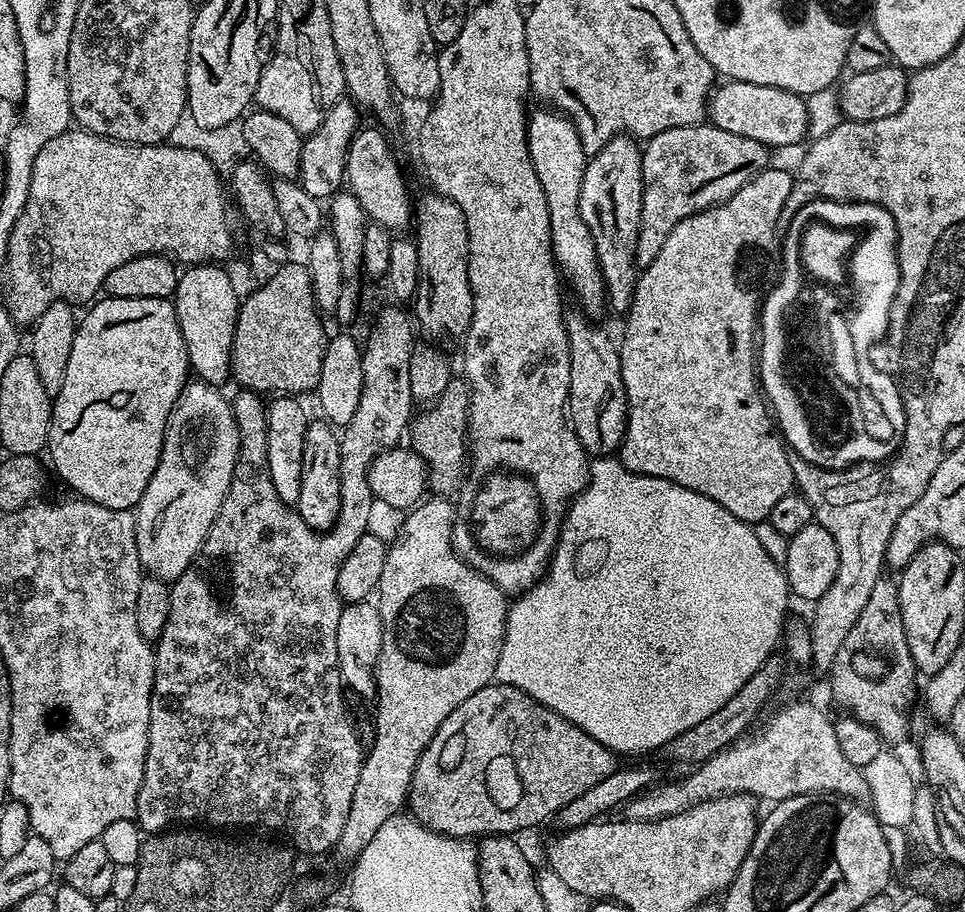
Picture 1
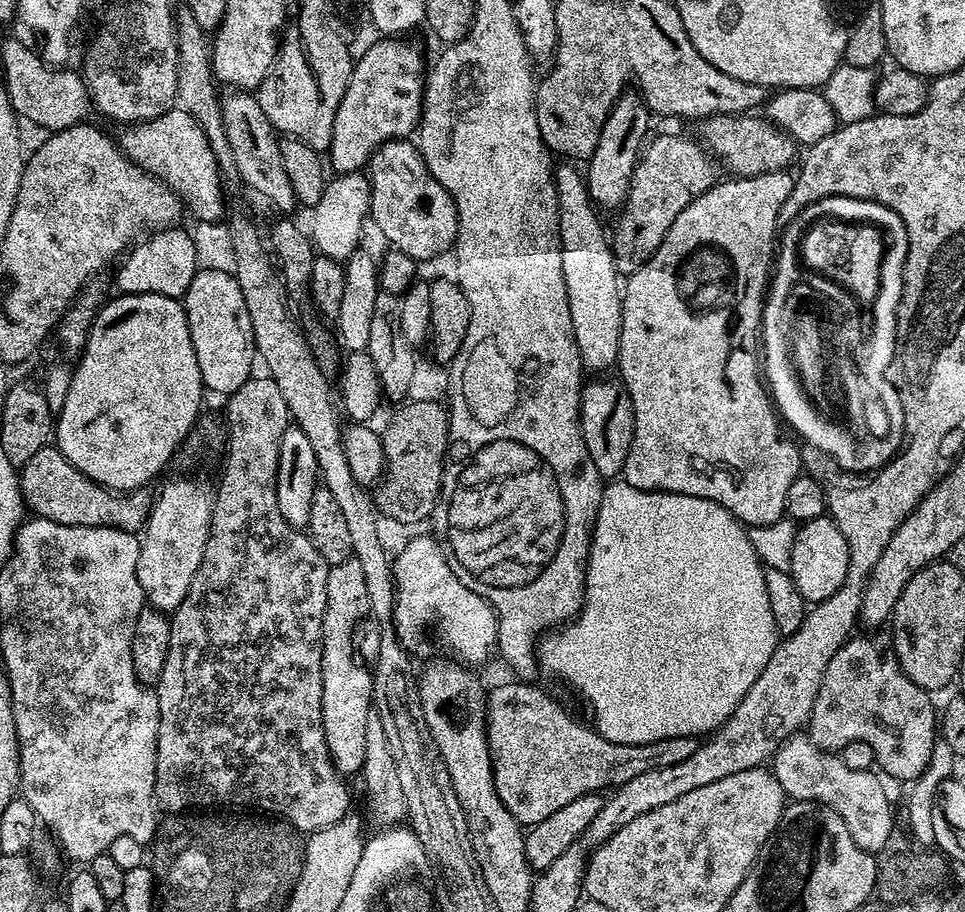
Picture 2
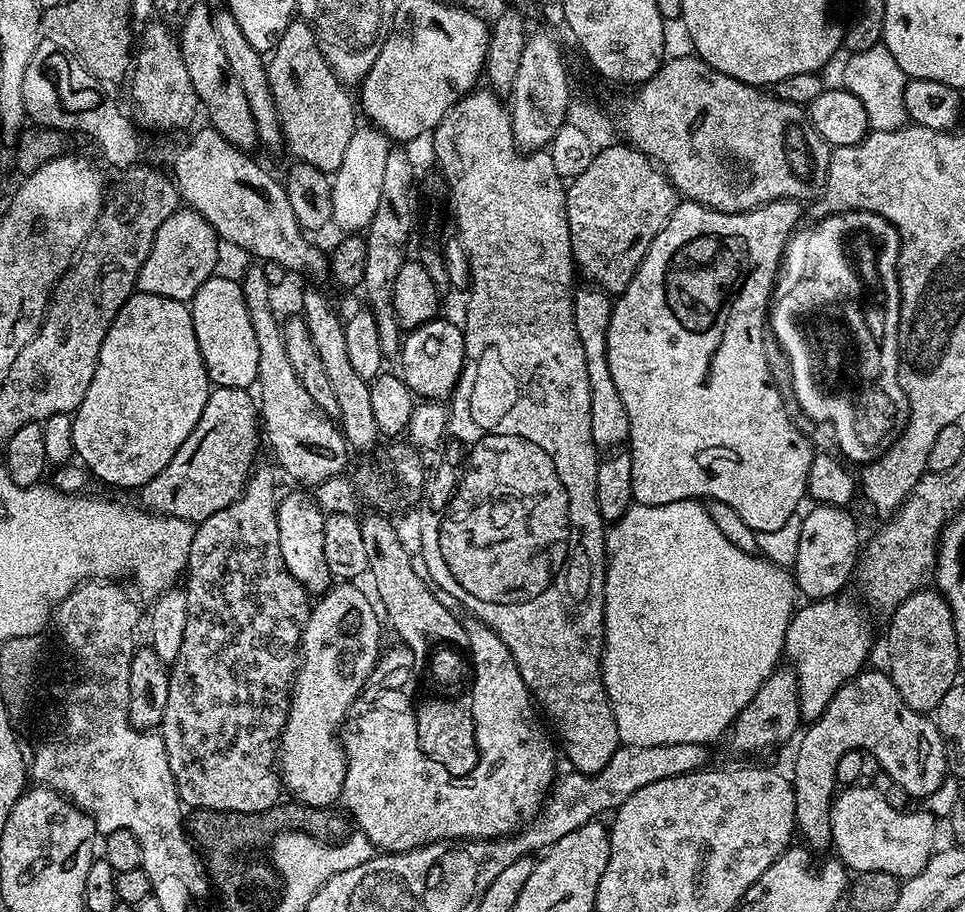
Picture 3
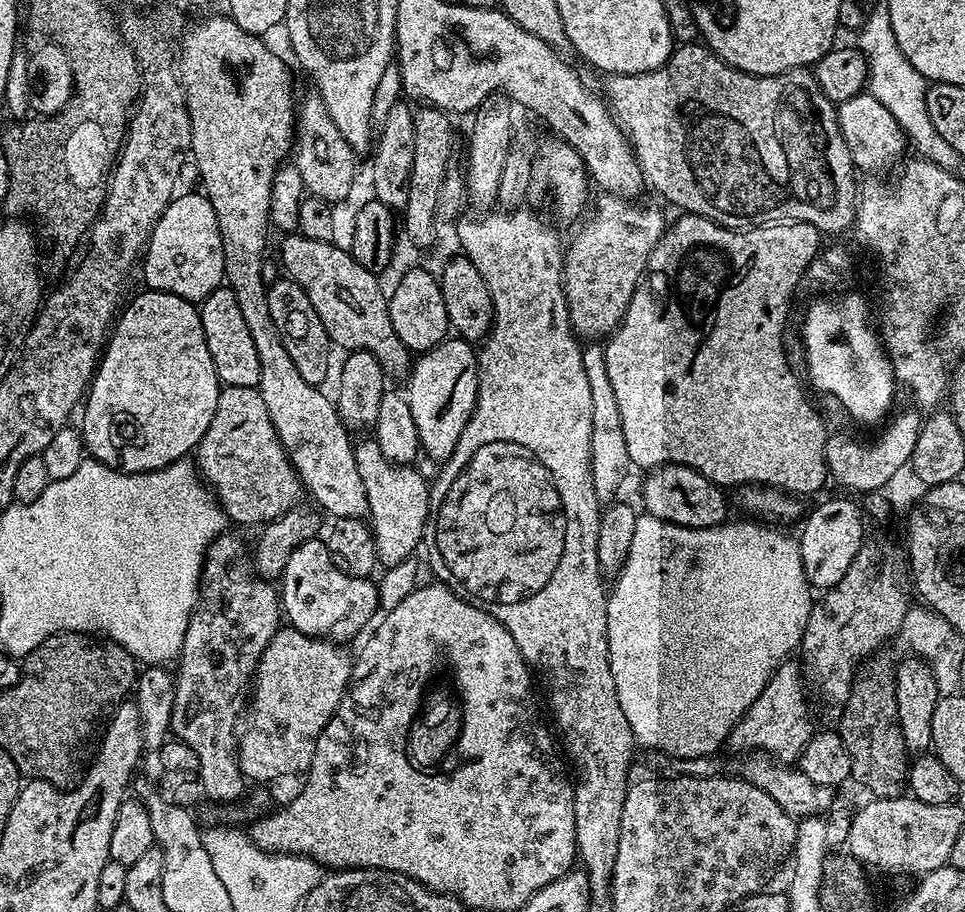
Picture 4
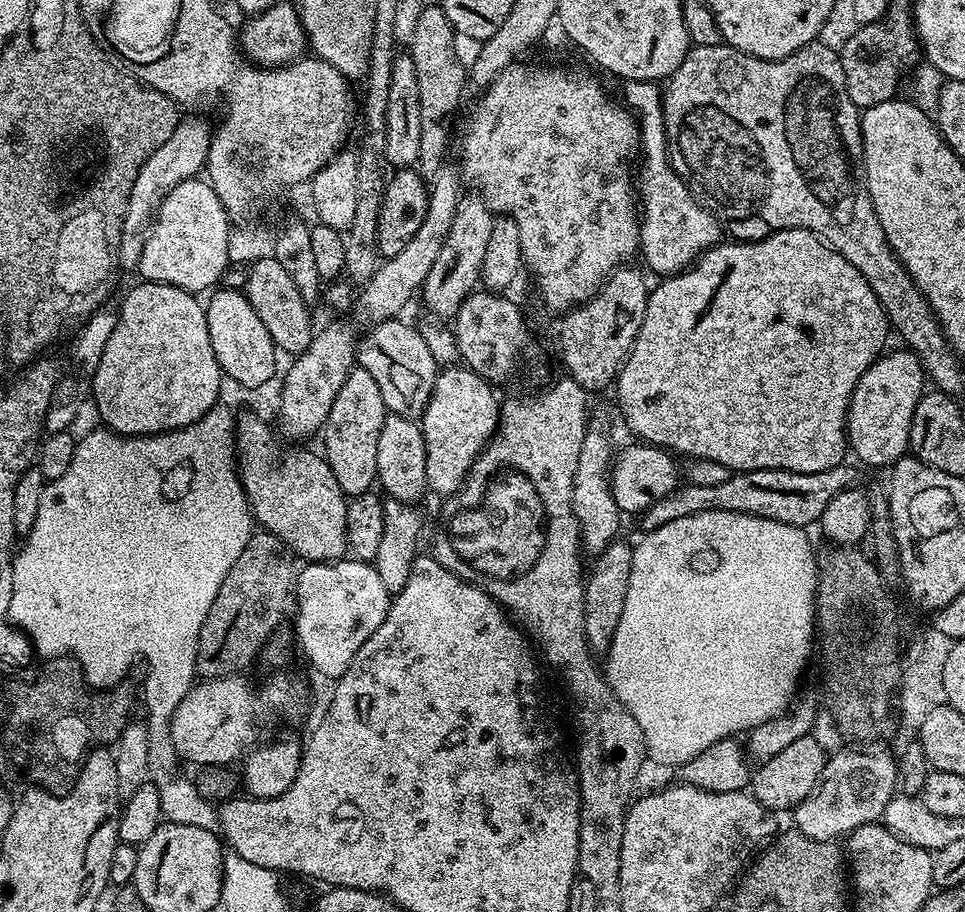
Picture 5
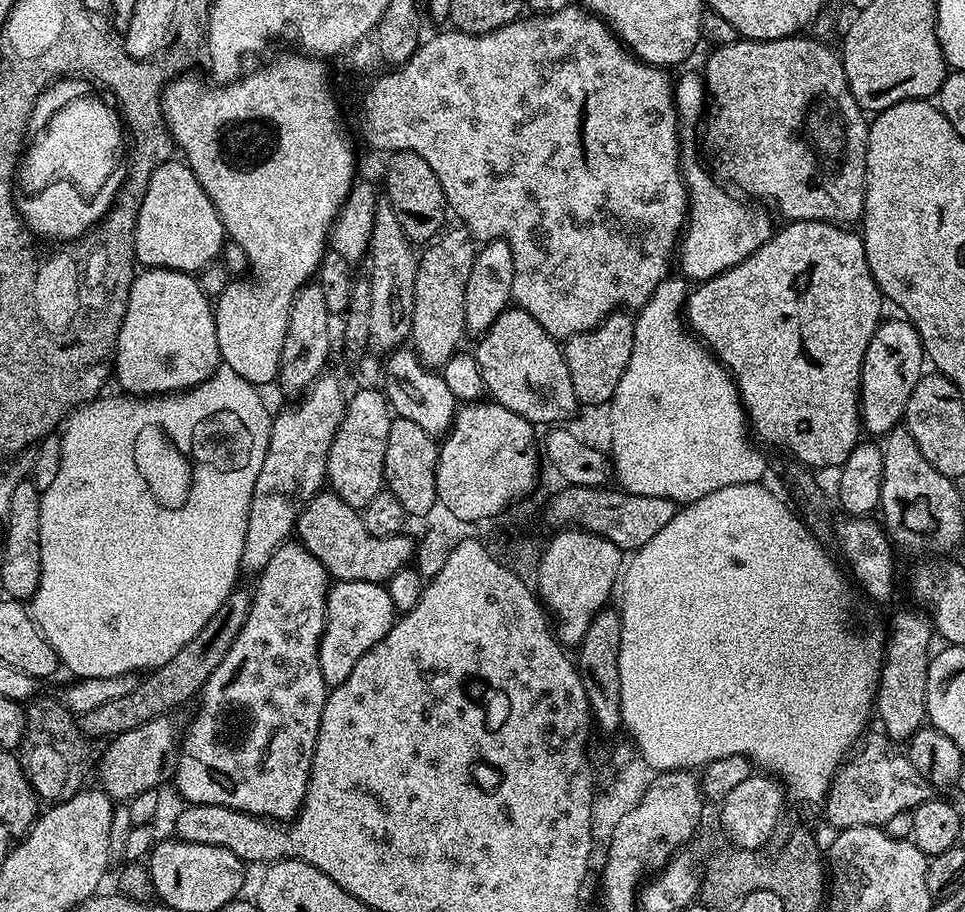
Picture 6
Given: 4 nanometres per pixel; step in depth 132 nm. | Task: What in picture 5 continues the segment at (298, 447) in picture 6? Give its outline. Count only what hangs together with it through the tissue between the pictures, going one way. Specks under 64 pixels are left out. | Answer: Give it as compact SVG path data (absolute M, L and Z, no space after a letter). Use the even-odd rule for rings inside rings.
M455 163L442 167L436 168L438 169L436 177L430 180L426 218L422 218L422 226L418 226L414 238L410 238L406 246L402 246L399 254L387 257L363 285L364 293L361 296L359 293L355 297L350 313L352 312L360 330L367 330L373 324L381 324L384 320L399 317L400 311L411 302L412 295L415 292L417 295L423 289L426 274L430 274L430 266L434 266L434 258L438 258L438 253L442 250L442 242L446 242L446 234L450 234L450 225L454 223L454 210L458 210L458 202L462 195L459 167ZM336 320L324 329L317 331L312 337L310 346L291 361L288 373L284 376L284 385L280 388L280 428L279 431L289 436L289 441L300 442L303 436L312 436L323 429L326 418L330 414L330 406L334 406L334 398L338 398L338 390L342 390L342 382L357 367L356 349L358 347L358 331L348 320Z

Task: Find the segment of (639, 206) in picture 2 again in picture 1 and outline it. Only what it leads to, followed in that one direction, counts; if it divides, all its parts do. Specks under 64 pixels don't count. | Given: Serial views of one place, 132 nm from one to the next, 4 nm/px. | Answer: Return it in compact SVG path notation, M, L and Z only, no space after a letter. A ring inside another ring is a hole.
M711 122L671 128L651 136L642 148L644 193L636 251L637 269L650 266L650 262L658 258L662 242L666 242L670 230L674 230L682 218L690 218L728 200L769 167L768 155L768 145L754 142L754 138L742 138L742 134L730 134Z

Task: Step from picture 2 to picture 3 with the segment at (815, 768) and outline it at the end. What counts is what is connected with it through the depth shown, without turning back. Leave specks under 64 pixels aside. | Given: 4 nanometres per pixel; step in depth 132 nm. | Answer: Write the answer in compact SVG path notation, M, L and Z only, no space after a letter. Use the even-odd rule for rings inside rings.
M848 786L843 789L840 797L833 799L828 814L828 827L832 834L831 847L836 848L835 855L841 864L853 873L861 872L885 872L894 874L897 878L907 878L917 875L927 864L928 859L934 852L932 843L936 840L937 817L927 810L912 812L905 810L899 812L894 806L886 803L871 786Z

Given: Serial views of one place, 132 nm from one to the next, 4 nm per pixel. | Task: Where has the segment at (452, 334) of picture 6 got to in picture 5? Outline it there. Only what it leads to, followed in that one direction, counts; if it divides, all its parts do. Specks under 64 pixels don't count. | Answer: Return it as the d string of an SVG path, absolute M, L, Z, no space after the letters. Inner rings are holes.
M479 194L471 195L461 195L458 210L454 210L450 234L446 234L446 242L442 242L442 250L438 253L438 258L434 258L434 266L430 266L430 274L426 274L422 297L424 296L425 306L432 311L429 313L436 318L455 316L463 300L477 291L481 283L482 258L486 255L490 230L494 230L494 214Z

